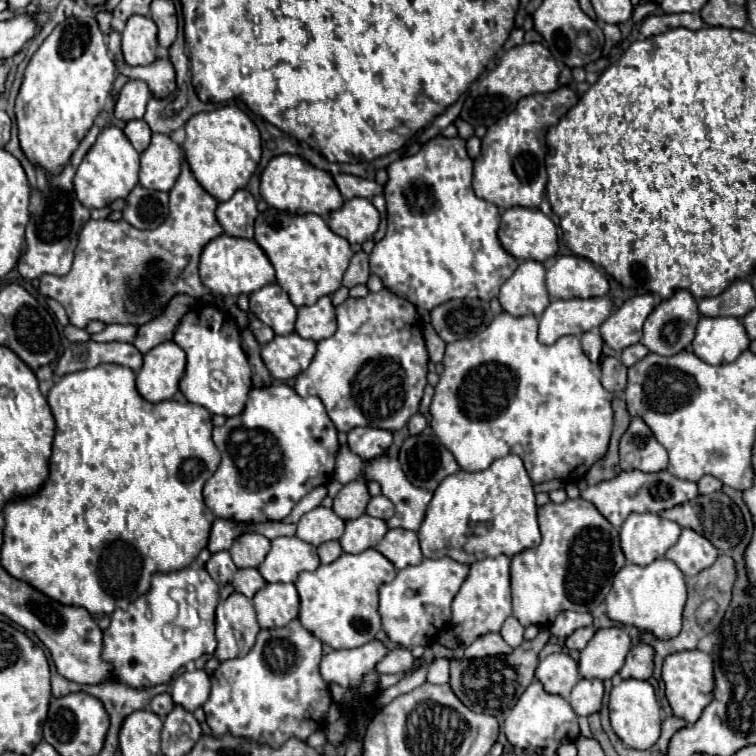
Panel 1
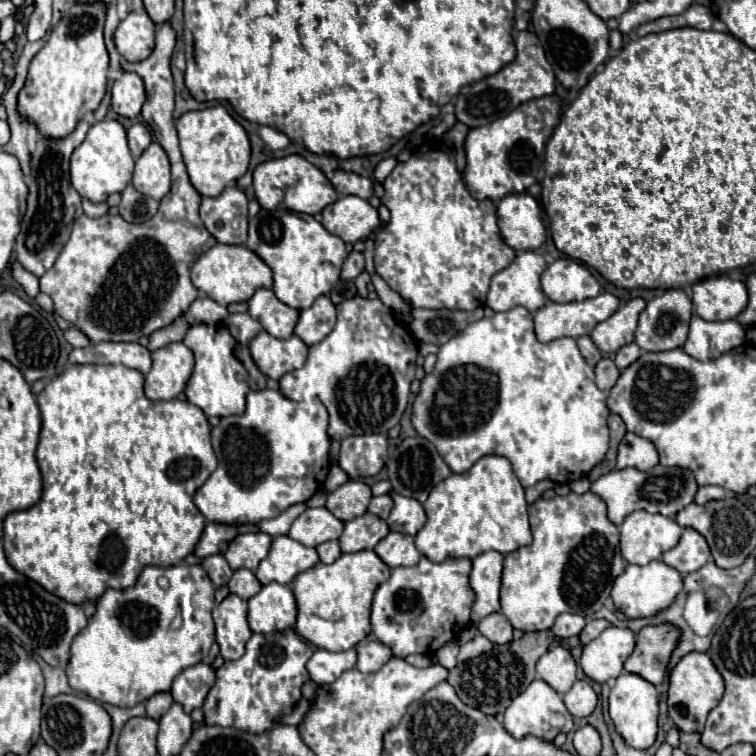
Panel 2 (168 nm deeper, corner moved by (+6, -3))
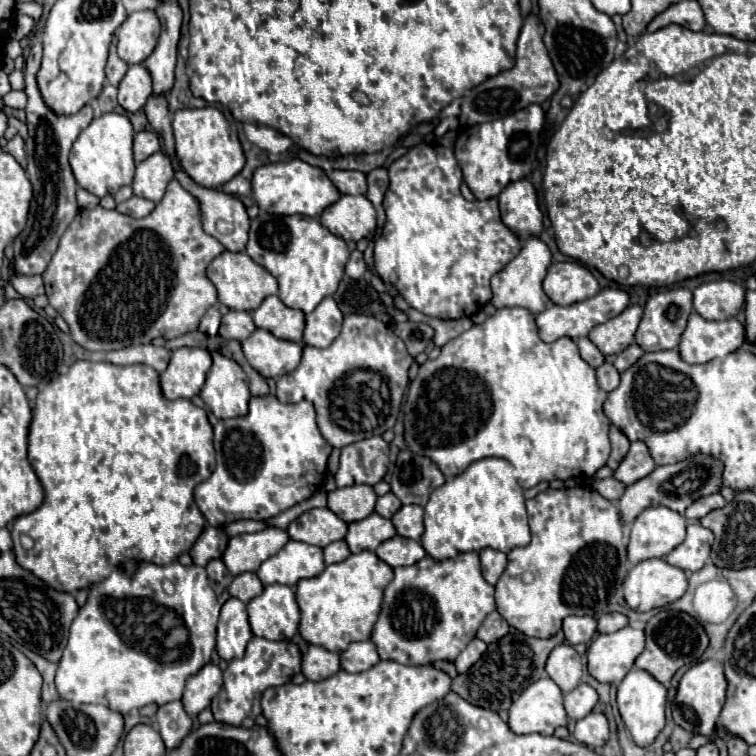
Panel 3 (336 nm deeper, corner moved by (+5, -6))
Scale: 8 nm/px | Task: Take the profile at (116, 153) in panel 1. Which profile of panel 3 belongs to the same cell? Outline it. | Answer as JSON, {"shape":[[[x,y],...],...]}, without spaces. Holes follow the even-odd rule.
{"shape":[[[108,112],[96,116],[76,138],[70,152],[70,166],[76,176],[78,186],[96,194],[98,198],[114,194],[118,188],[128,186],[134,176],[134,158],[132,158],[132,138],[134,130],[130,120],[124,114]]]}

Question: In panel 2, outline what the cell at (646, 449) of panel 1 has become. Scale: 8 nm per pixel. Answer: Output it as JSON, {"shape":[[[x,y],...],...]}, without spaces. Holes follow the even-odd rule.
{"shape":[[[625,433],[623,441],[619,443],[615,469],[633,467],[639,471],[649,471],[657,463],[659,463],[659,453],[655,451],[655,445],[649,439],[643,439],[635,433]]]}

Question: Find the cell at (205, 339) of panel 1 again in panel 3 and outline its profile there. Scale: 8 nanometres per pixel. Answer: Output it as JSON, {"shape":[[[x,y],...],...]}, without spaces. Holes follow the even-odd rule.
{"shape":[[[212,352],[212,360],[214,364],[206,376],[200,398],[216,418],[244,416],[252,398],[248,390],[248,376],[234,360],[220,352]]]}

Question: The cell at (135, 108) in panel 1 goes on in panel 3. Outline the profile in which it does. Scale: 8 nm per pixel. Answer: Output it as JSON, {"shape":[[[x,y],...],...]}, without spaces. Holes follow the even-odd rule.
{"shape":[[[130,66],[118,86],[118,102],[128,112],[138,112],[152,94],[152,76],[142,66]]]}

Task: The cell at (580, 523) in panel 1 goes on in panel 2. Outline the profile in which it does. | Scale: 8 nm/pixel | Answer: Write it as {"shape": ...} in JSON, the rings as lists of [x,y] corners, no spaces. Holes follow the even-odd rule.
{"shape":[[[593,493],[537,499],[529,505],[533,543],[505,555],[501,581],[501,613],[515,629],[545,631],[561,613],[589,617],[597,613],[613,581],[623,573],[619,529],[609,523],[603,501]]]}

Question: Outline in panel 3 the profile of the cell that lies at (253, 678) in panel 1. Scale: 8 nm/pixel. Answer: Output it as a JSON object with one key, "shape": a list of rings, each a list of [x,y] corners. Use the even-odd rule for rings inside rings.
{"shape":[[[254,636],[248,646],[246,654],[238,660],[232,660],[230,666],[224,670],[224,686],[218,696],[212,700],[212,712],[216,722],[252,728],[256,716],[260,714],[260,696],[270,686],[282,686],[290,682],[290,676],[300,672],[302,666],[302,652],[292,642],[270,642],[266,638]]]}

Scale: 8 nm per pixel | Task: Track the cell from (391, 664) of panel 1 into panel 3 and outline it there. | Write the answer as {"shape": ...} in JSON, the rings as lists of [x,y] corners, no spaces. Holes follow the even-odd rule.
{"shape":[[[366,640],[366,642],[352,642],[348,650],[340,652],[340,668],[346,672],[364,672],[372,668],[378,662],[378,652],[376,646]]]}

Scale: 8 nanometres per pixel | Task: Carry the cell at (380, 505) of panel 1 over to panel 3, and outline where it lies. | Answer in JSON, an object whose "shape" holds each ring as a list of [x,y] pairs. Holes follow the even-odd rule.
{"shape":[[[388,492],[388,494],[384,494],[384,496],[378,498],[378,502],[376,502],[376,512],[378,512],[380,516],[384,516],[384,518],[392,518],[392,514],[394,514],[396,510],[400,510],[400,506],[402,506],[402,502],[400,502],[392,492]]]}

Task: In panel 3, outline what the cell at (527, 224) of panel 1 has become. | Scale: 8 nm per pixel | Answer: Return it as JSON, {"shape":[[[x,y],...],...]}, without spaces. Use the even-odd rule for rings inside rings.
{"shape":[[[522,178],[510,182],[498,196],[500,214],[506,226],[510,226],[520,238],[536,236],[542,230],[542,214],[538,208],[536,190],[530,180]]]}

